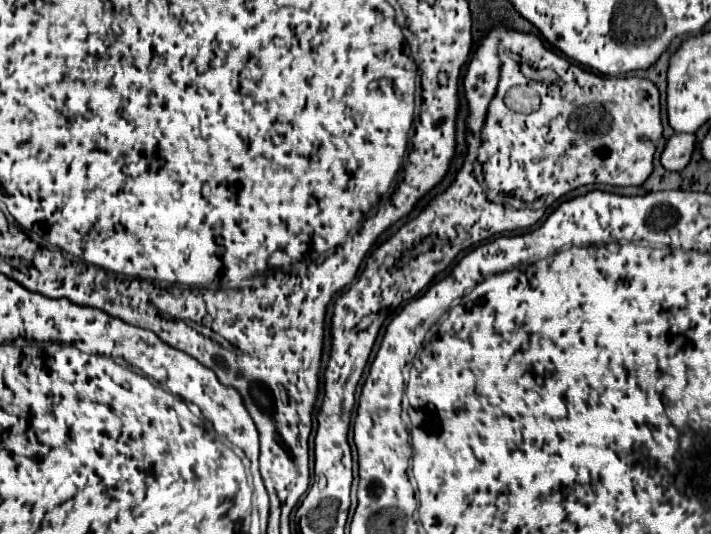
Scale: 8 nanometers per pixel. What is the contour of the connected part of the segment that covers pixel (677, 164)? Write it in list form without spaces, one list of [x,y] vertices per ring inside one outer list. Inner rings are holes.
[[[674,134],[666,142],[666,148],[662,152],[660,162],[666,170],[680,172],[690,162],[692,150],[694,150],[694,134]]]

